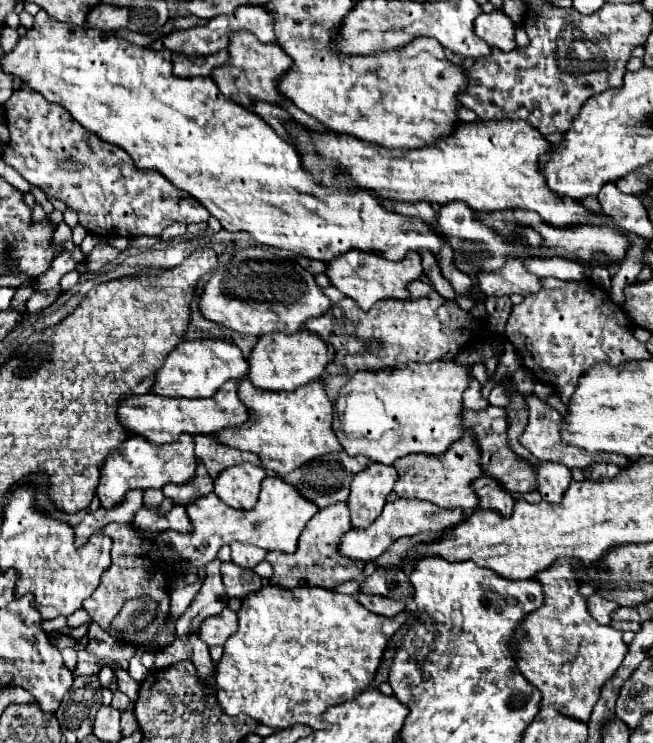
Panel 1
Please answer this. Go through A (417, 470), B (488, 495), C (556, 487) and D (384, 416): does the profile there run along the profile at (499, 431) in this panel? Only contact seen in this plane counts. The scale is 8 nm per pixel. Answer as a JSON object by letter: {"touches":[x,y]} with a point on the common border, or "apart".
{"A":{"touches":[478,448]},"B":{"touches":[499,484]},"C":{"touches":[537,479]},"D":{"touches":[462,418]}}

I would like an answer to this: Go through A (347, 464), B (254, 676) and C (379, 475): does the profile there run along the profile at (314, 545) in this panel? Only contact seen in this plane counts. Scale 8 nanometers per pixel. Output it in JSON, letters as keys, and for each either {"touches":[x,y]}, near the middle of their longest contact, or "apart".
{"A":{"touches":[333,504]},"B":{"touches":[300,586]},"C":{"touches":[349,514]}}

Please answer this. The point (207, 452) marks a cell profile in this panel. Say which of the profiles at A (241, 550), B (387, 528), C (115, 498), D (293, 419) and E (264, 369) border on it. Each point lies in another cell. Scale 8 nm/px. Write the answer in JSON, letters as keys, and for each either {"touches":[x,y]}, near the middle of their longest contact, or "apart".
{"A":"apart","B":"apart","C":{"touches":[194,451]},"D":{"touches":[238,448]},"E":"apart"}

